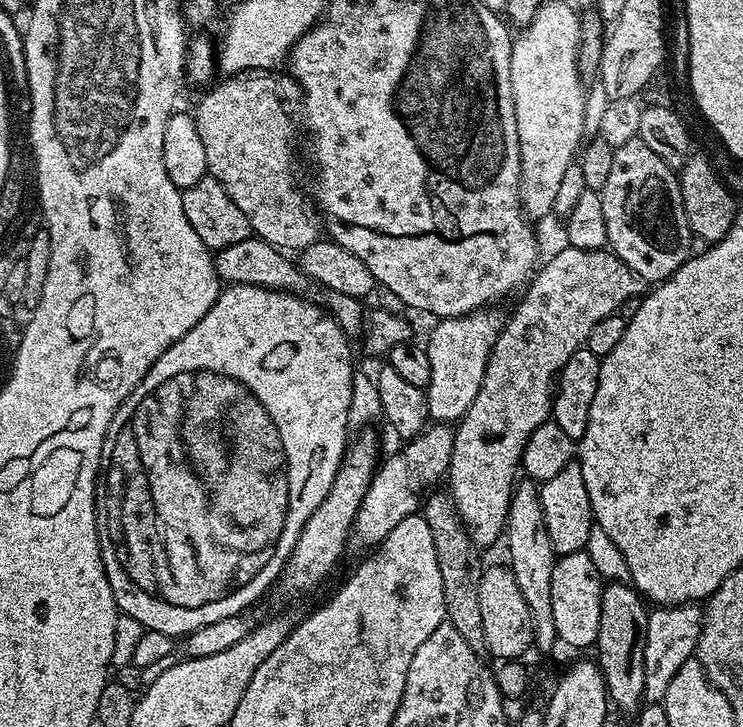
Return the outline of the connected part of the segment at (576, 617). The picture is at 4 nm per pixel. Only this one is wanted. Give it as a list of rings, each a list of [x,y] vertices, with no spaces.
[[[575,552],[559,557],[554,566],[554,578],[550,578],[550,595],[554,609],[554,630],[561,645],[569,644],[572,648],[591,649],[598,638],[598,618],[602,618],[602,590],[604,584],[594,563],[587,552]]]

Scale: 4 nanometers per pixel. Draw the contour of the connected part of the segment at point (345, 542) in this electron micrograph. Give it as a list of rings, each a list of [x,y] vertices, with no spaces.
[[[372,430],[361,431],[364,432],[361,436],[353,435],[349,439],[338,474],[330,486],[330,494],[326,494],[322,506],[318,506],[318,510],[310,514],[290,558],[284,564],[282,584],[284,582],[292,592],[314,591],[339,566],[344,548],[346,552],[349,547],[352,523],[381,459],[380,444],[376,441],[375,434],[368,431]]]

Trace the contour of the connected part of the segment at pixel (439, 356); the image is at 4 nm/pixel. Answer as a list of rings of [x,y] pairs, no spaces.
[[[481,310],[465,316],[445,316],[433,324],[436,325],[426,339],[430,358],[430,382],[426,389],[428,414],[436,422],[458,422],[466,410],[470,410],[470,402],[478,398],[492,347],[500,336],[502,320],[492,310]]]

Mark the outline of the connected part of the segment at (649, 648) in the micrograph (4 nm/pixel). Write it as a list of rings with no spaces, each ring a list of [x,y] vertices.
[[[696,602],[656,606],[649,611],[644,635],[644,700],[663,701],[670,678],[678,674],[680,667],[693,659],[696,643],[700,637],[700,627],[704,625],[704,613]]]

